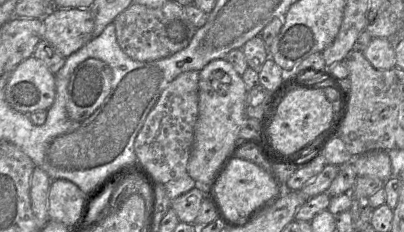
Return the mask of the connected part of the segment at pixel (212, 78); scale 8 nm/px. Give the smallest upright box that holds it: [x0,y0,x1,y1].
[187,59,247,187]

